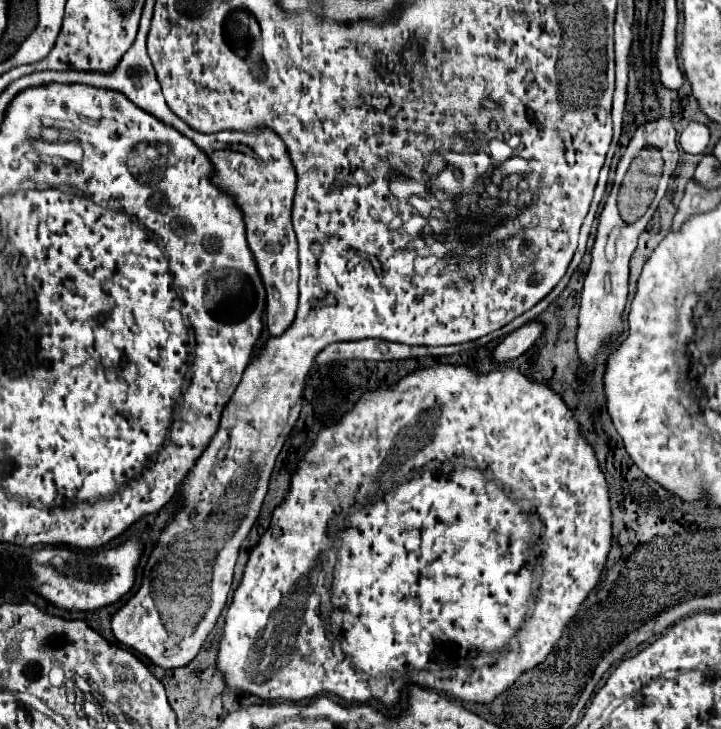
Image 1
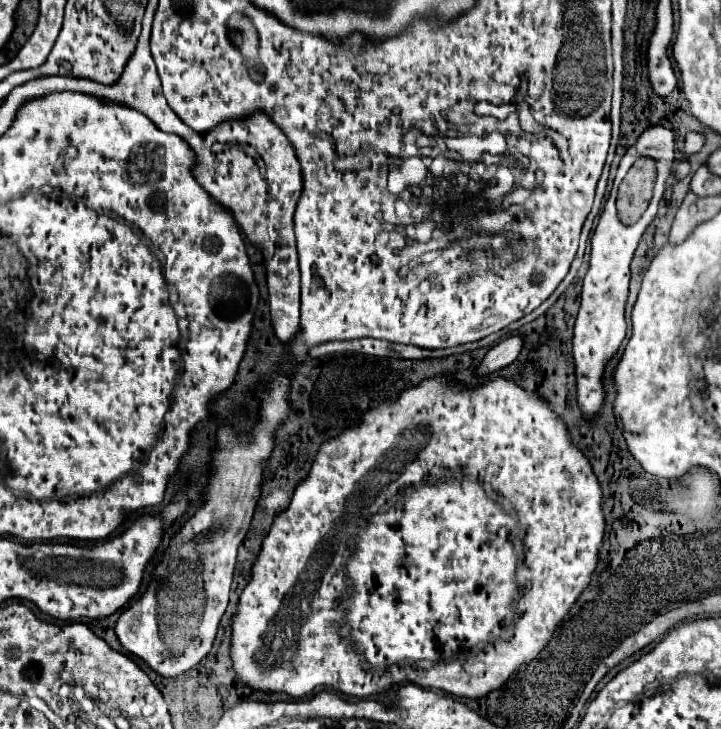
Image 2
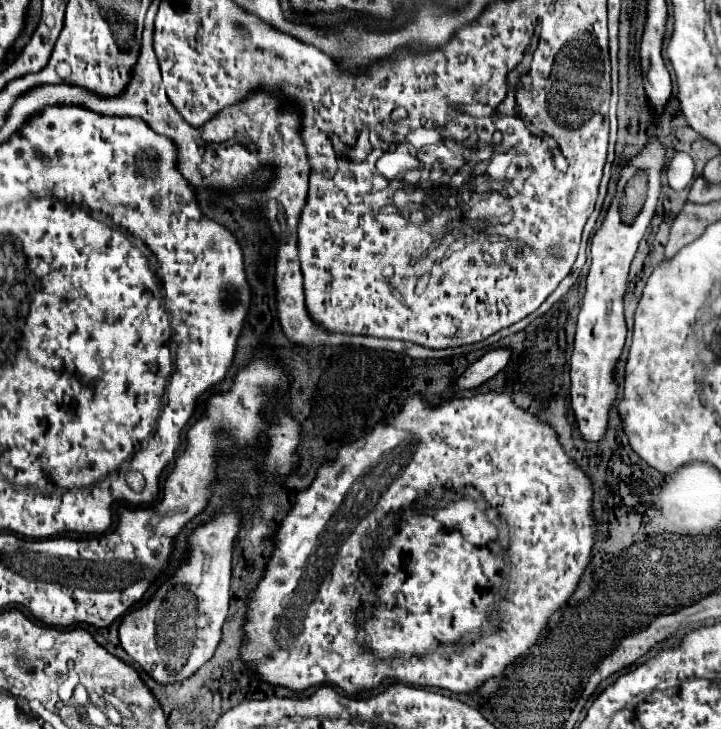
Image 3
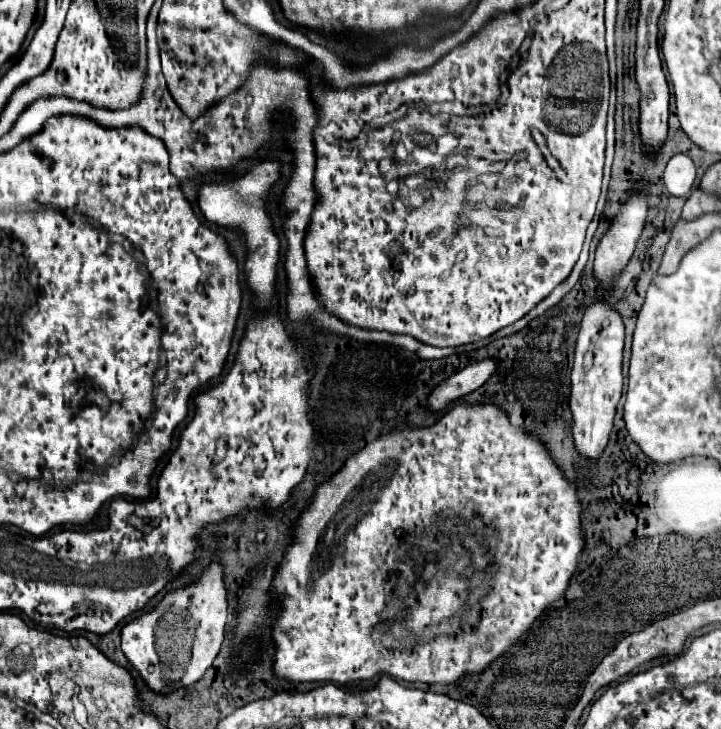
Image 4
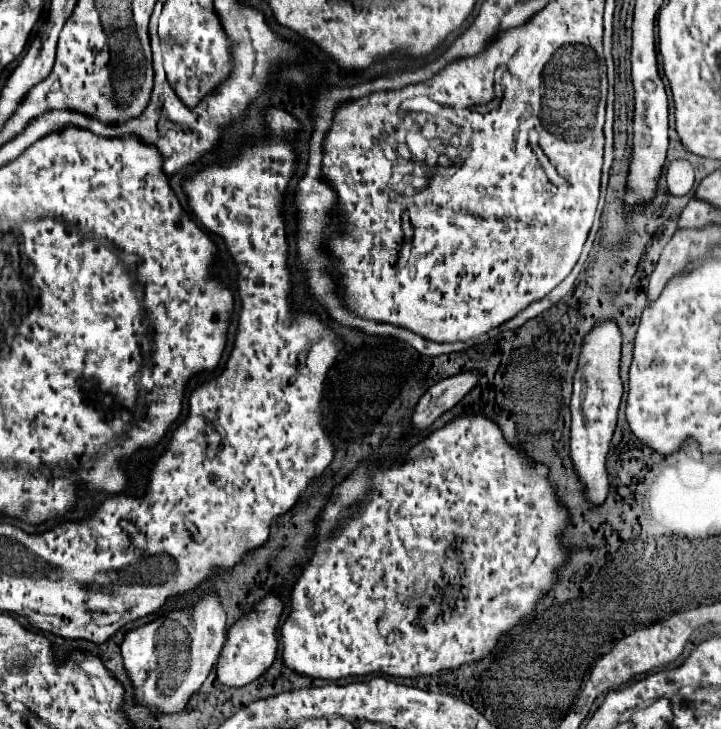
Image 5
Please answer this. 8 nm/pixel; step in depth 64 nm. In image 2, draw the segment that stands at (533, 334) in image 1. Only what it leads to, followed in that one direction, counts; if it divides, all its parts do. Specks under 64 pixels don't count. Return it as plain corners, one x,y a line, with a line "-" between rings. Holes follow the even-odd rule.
508,336
506,340
502,340
500,344
492,346
484,360
480,362
480,366
476,368
476,376
488,376
492,372
502,370
504,366
512,364
516,360
516,356
520,354
520,348
524,344
524,336

